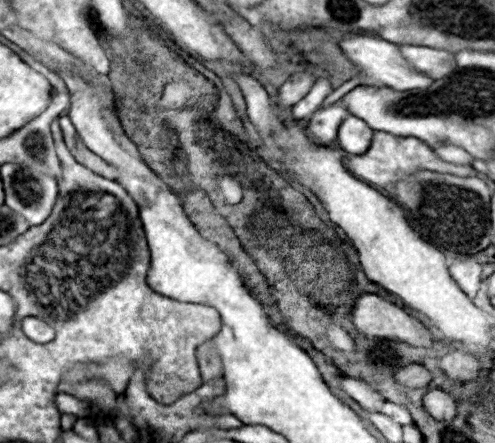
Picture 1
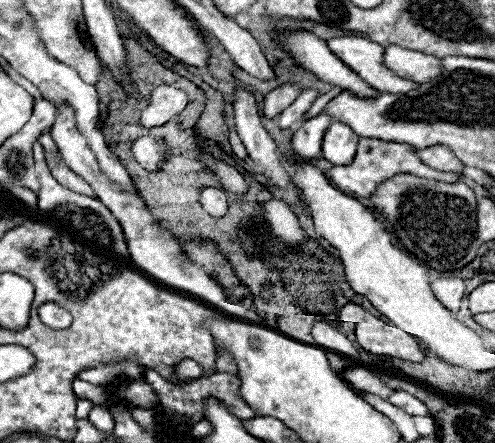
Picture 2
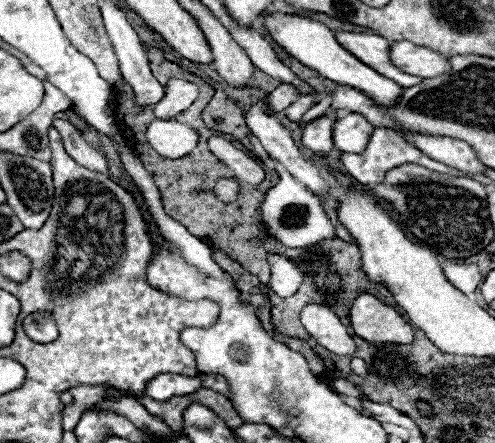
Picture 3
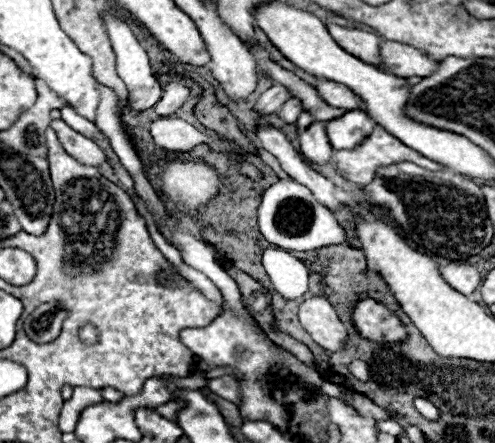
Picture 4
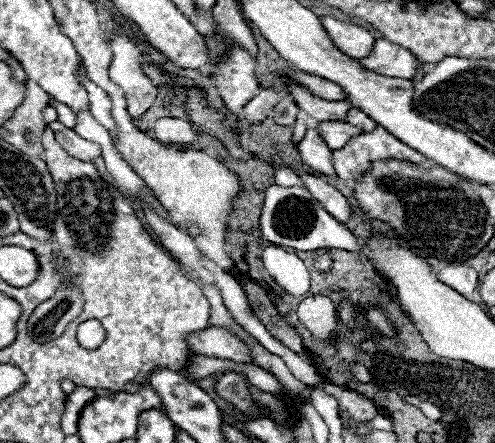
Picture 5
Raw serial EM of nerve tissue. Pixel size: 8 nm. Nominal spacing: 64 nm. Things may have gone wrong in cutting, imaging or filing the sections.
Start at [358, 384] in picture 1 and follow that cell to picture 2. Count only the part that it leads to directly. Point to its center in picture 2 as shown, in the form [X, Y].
[360, 380]

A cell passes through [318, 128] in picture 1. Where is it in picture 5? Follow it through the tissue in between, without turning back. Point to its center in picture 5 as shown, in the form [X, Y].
[317, 156]

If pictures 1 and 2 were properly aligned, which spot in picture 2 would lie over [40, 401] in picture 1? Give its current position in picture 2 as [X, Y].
[55, 389]

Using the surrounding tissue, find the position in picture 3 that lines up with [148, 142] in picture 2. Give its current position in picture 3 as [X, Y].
[163, 130]

